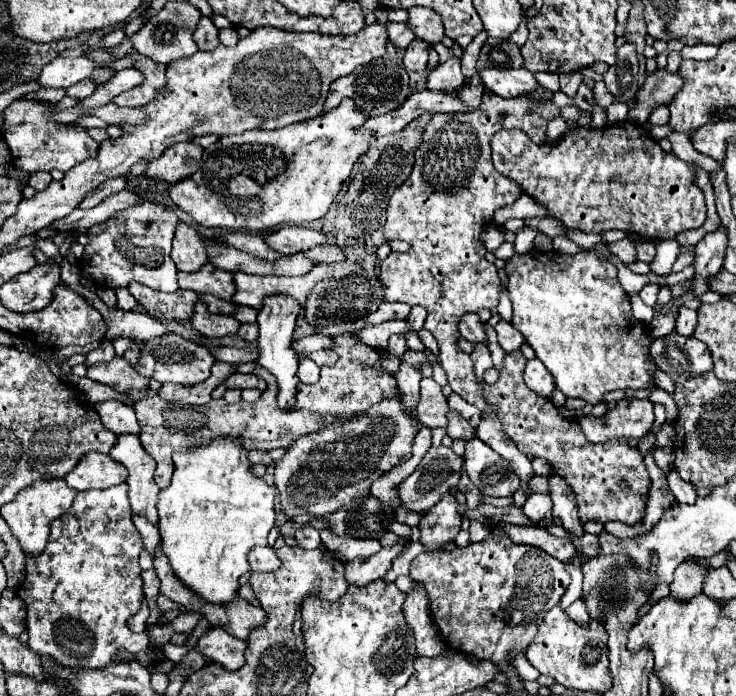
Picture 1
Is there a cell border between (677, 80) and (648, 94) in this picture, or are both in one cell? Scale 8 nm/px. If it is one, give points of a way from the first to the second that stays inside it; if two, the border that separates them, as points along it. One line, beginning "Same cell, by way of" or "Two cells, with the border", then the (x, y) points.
Same cell, by way of (658, 81)

